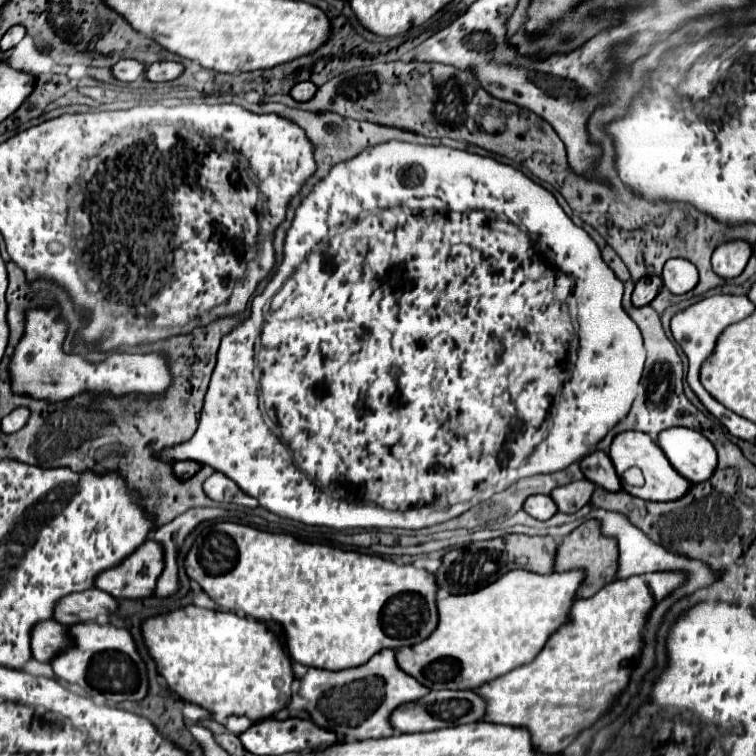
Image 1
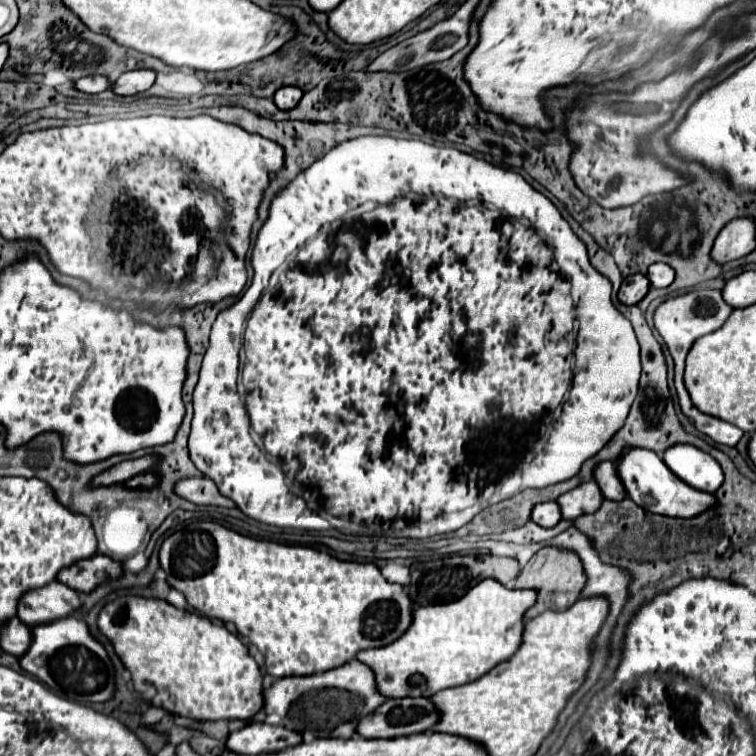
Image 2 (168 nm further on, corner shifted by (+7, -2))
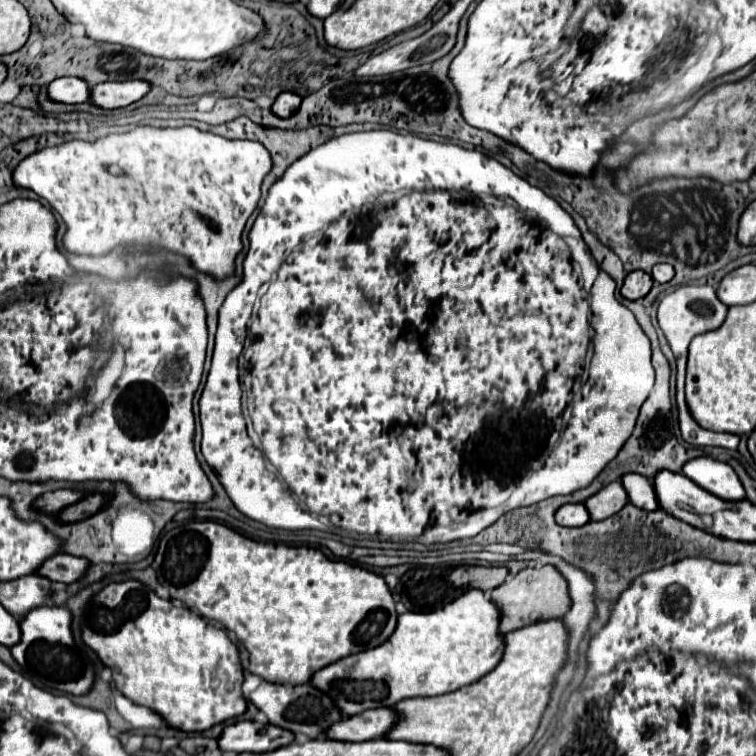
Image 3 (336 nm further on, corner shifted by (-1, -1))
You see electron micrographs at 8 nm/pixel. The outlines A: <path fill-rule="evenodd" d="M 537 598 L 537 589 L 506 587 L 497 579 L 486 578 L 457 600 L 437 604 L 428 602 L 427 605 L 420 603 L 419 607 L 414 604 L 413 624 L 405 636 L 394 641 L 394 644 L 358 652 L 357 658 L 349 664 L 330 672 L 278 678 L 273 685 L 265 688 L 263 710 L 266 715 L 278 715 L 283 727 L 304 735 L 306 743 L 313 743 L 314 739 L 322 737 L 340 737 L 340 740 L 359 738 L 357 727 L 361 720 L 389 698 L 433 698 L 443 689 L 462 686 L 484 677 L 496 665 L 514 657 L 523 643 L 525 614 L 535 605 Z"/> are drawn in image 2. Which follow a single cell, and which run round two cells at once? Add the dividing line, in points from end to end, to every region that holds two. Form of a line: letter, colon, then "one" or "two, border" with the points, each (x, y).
A: two, border (357, 659), (364, 662), (373, 671), (377, 687), (389, 697)

